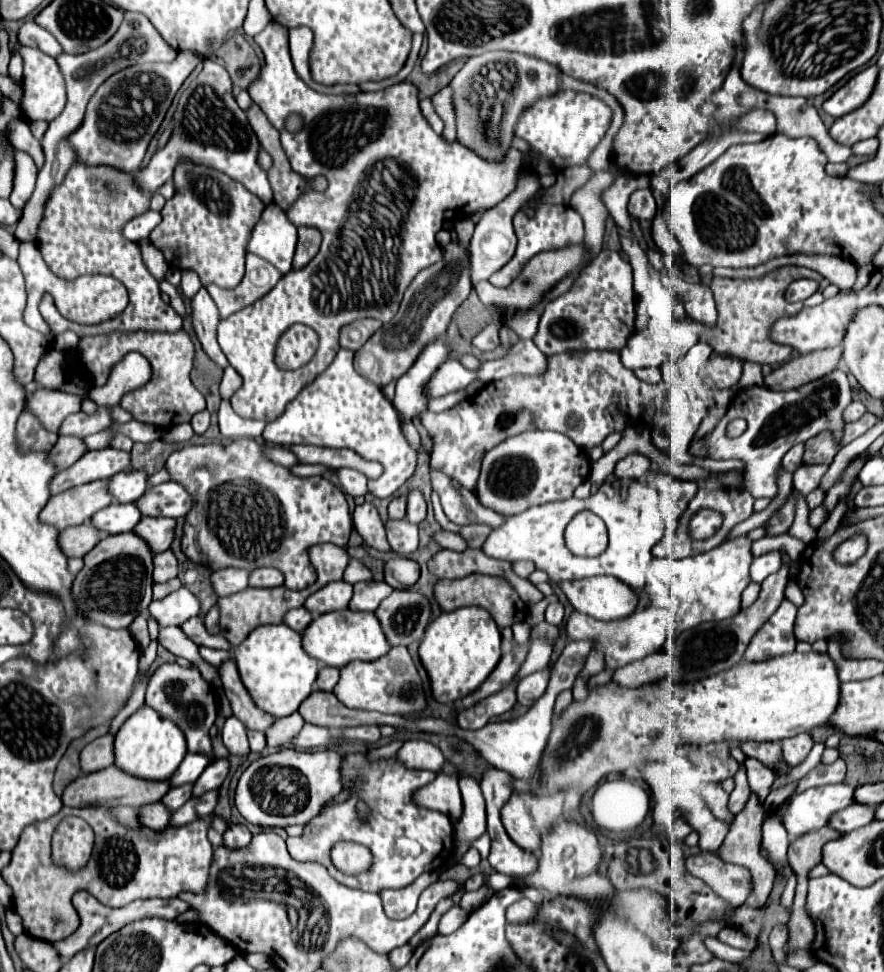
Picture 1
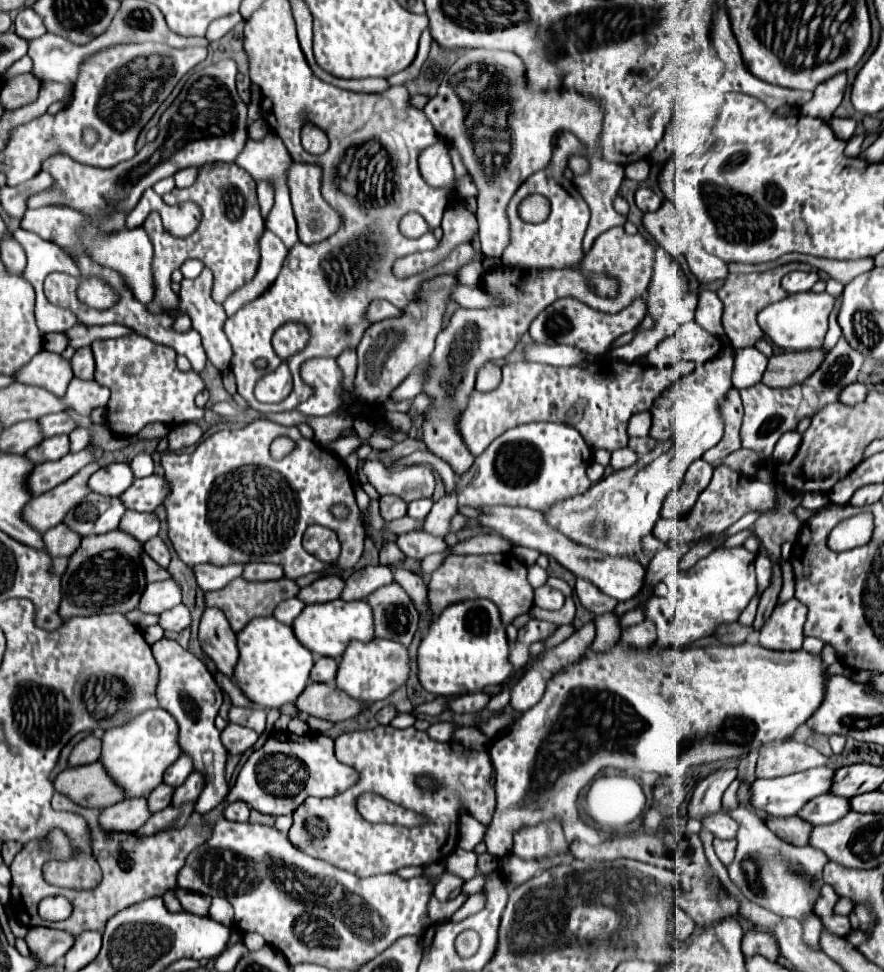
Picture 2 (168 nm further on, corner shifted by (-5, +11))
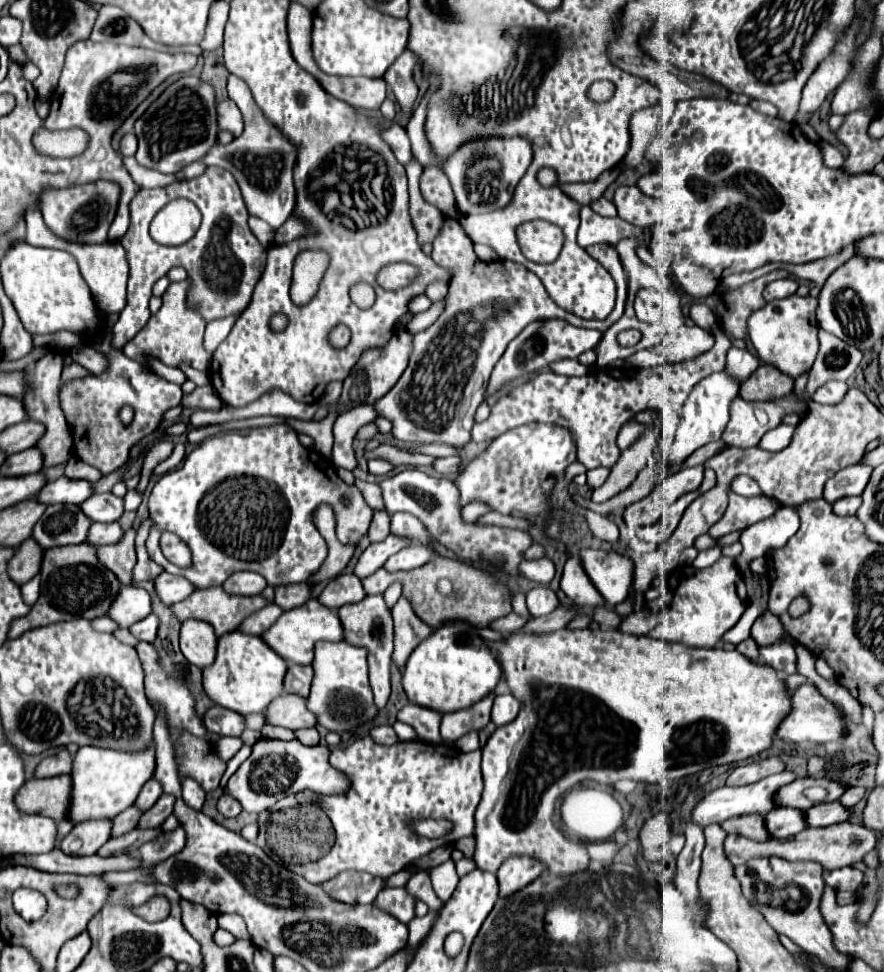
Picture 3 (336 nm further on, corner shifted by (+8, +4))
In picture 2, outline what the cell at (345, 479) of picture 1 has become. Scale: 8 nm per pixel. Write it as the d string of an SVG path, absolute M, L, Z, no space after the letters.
M364 462L364 474L380 494L398 496L404 502L412 502L418 498L432 498L436 488L436 474L426 464L394 470L386 468L380 462Z

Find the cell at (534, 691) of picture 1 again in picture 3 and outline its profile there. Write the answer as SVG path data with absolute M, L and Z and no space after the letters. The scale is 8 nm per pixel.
M511 693L505 695L497 695L495 703L493 703L493 711L491 711L491 721L499 727L499 725L507 725L511 723L517 713L521 709L521 703L517 697L513 697Z

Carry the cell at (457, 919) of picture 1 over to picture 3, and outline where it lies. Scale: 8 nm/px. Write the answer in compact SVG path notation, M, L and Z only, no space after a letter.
M445 861L439 867L433 867L431 869L431 881L433 881L433 889L435 889L437 897L447 901L453 895L453 891L457 889L457 883L459 883L453 861Z

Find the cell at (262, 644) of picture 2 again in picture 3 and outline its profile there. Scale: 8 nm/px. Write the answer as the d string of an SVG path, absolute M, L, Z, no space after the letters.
M233 631L219 637L217 657L209 669L203 669L203 687L207 695L221 707L241 715L263 713L269 703L283 693L283 679L287 673L287 661L277 655L261 637Z

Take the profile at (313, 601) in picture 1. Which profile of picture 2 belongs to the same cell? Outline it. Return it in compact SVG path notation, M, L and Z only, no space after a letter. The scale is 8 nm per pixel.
M322 576L316 582L304 586L298 592L298 598L304 600L304 604L316 604L316 602L330 602L340 598L340 592L344 588L344 580L340 576Z

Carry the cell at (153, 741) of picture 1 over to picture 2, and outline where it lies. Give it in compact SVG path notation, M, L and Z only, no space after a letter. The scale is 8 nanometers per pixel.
M162 708L148 710L138 718L130 720L120 728L110 728L102 736L102 758L98 760L108 772L110 778L126 792L126 798L148 796L158 784L170 764L180 756L178 746L178 724Z

